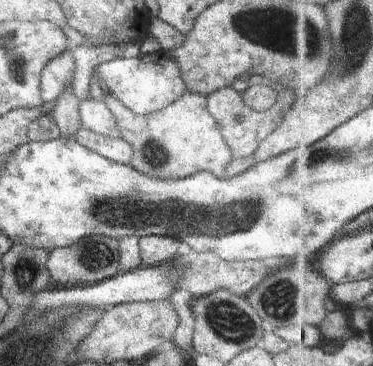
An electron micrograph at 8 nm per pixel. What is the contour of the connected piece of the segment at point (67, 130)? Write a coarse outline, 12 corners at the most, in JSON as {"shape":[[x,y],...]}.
{"shape":[[66,86],[50,112],[62,136],[81,126],[78,98]]}

